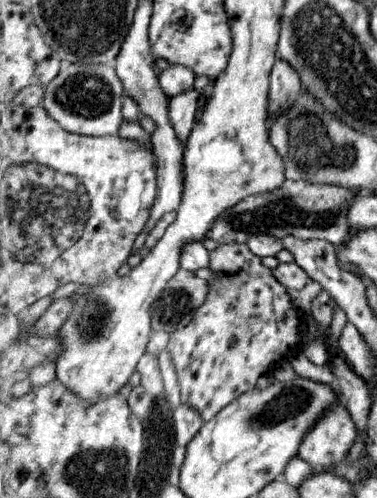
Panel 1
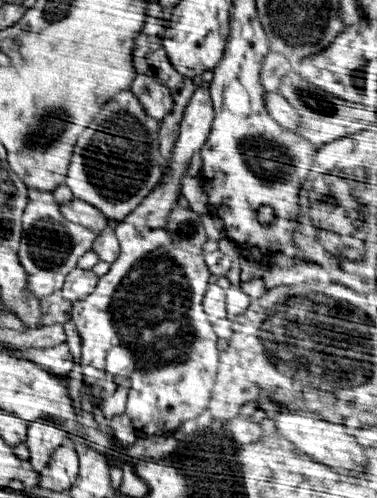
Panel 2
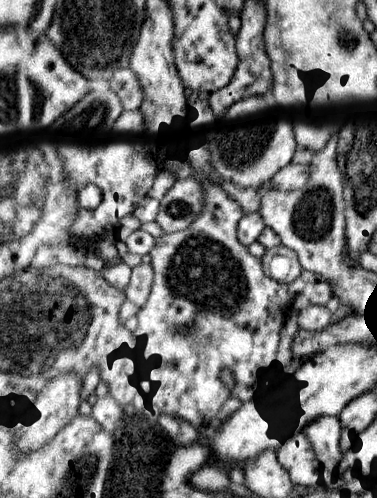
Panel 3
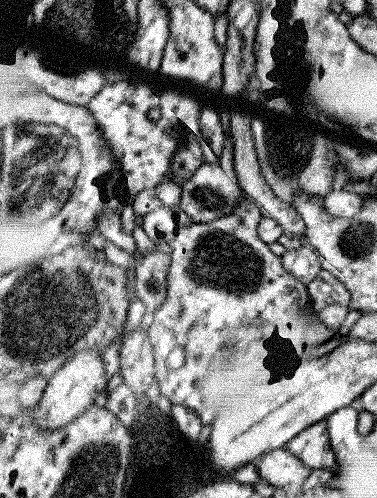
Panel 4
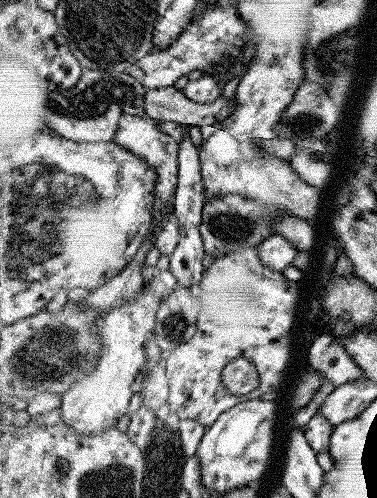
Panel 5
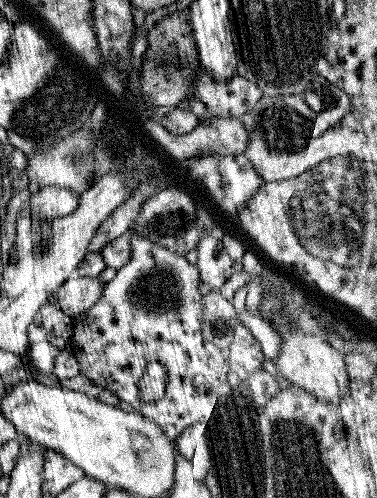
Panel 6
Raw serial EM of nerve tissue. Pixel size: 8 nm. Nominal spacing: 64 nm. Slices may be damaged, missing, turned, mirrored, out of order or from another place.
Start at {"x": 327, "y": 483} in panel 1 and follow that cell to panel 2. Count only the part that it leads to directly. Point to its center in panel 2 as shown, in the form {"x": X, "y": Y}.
{"x": 94, "y": 480}

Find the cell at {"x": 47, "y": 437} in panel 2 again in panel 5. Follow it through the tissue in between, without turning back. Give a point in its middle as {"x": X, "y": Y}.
{"x": 303, "y": 474}

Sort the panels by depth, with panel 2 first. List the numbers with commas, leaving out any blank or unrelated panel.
2, 3, 4, 6, 5, 1

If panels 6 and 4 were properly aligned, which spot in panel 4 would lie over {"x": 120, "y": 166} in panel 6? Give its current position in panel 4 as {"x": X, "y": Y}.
{"x": 288, "y": 168}

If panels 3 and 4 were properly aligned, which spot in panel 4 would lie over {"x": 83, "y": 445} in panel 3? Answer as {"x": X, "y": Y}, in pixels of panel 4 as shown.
{"x": 100, "y": 441}

